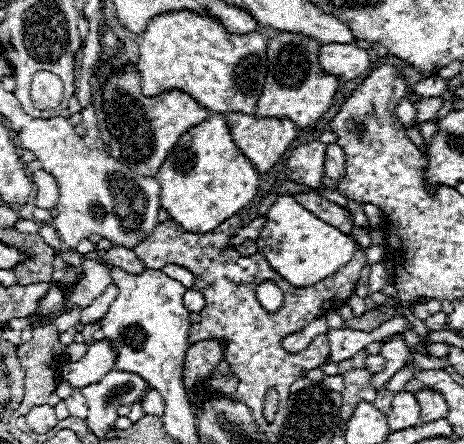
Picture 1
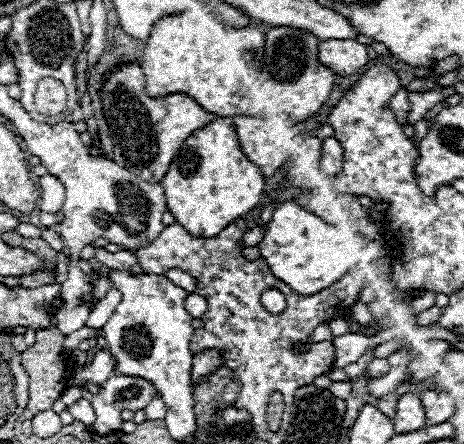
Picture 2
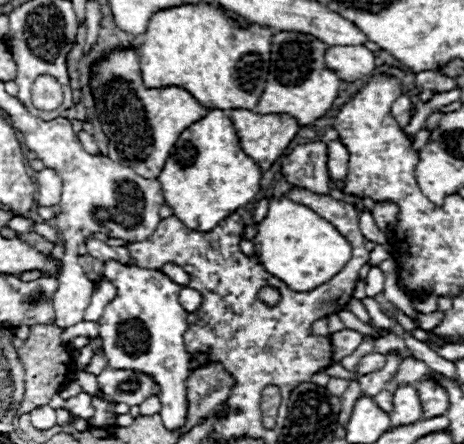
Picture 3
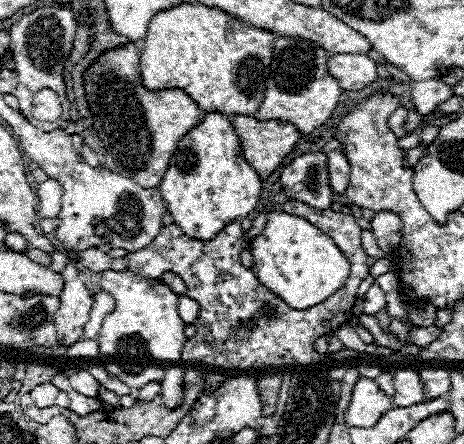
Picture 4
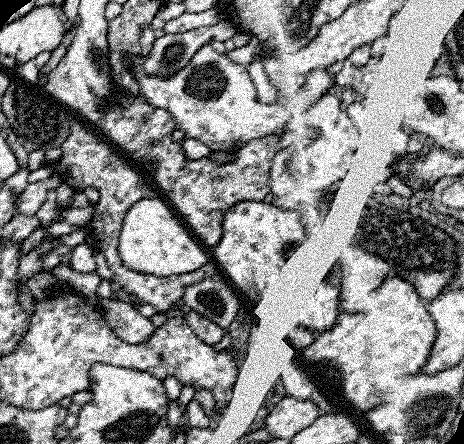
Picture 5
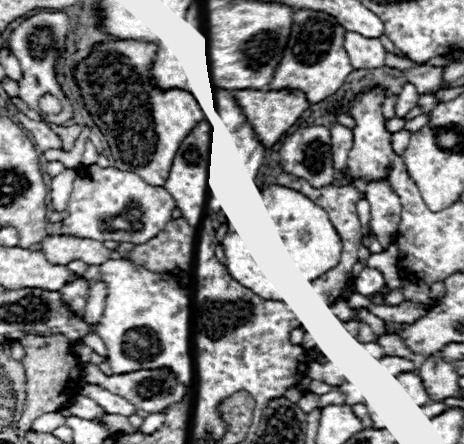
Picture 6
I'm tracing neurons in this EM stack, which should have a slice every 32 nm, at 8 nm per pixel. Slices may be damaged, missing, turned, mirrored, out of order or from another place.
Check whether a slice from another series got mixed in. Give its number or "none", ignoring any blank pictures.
none

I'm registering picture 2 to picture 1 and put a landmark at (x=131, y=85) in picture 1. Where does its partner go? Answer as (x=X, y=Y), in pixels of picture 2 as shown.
(x=135, y=90)

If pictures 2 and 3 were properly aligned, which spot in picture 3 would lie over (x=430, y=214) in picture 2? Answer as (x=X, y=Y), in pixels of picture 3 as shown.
(x=434, y=219)

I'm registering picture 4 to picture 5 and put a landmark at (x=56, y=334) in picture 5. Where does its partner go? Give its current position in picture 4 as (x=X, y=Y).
(x=446, y=269)

